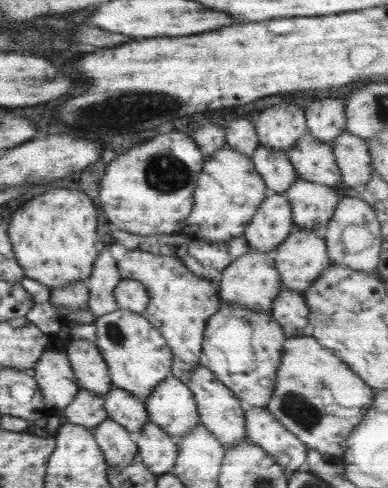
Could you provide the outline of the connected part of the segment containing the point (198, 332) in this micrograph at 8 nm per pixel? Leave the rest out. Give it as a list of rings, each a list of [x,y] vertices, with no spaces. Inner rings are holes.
[[[139,249],[129,252],[116,262],[120,275],[145,286],[149,295],[148,307],[143,316],[157,327],[171,350],[172,376],[187,383],[199,362],[203,362],[202,344],[209,318],[220,309],[217,280],[209,280],[193,274],[181,258],[151,254]]]

